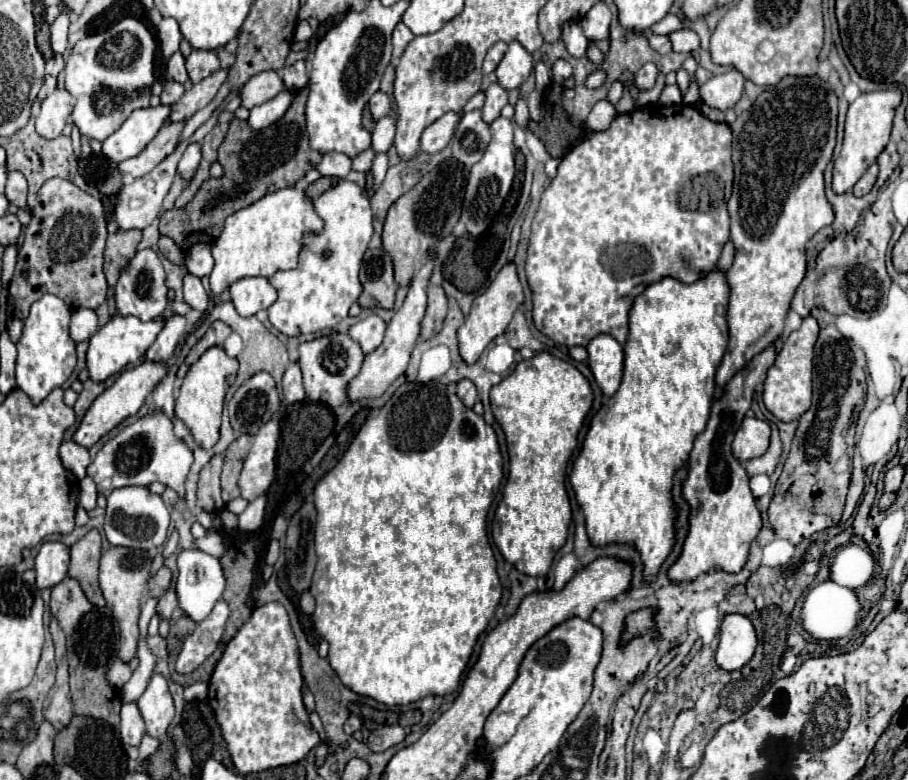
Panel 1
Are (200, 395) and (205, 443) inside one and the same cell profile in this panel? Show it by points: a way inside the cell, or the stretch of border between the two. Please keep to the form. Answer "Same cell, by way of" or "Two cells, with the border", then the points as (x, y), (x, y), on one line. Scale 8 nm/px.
Same cell, by way of (201, 419)

